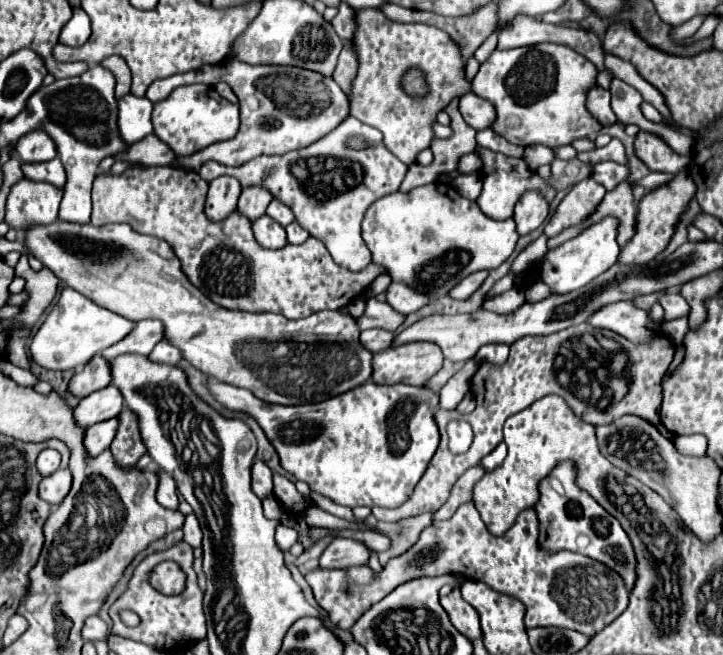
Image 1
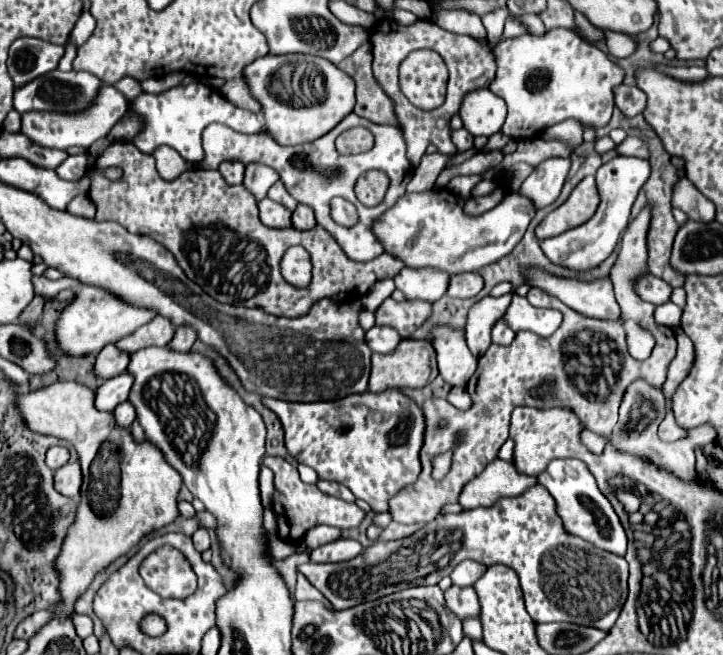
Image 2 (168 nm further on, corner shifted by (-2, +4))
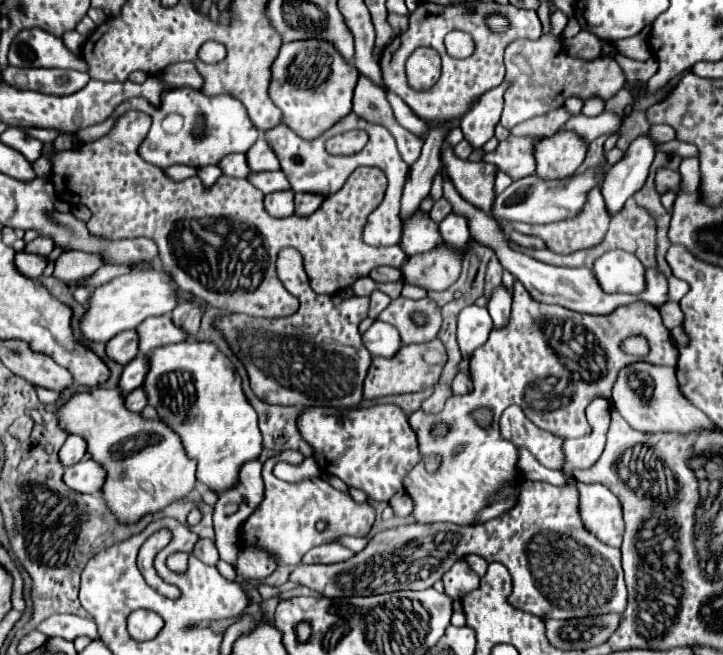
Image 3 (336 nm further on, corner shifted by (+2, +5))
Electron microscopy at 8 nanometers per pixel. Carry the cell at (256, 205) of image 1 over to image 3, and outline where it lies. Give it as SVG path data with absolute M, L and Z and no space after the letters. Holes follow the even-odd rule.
M259 135L255 145L247 151L247 161L249 161L251 173L279 169L279 159L277 159L275 151L271 151L271 145L267 143L267 139L263 139L263 135Z

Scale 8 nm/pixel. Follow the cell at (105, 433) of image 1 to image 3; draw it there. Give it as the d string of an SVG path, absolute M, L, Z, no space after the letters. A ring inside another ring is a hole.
M139 387L125 397L125 403L127 403L127 409L131 411L143 411L143 407L147 405L147 393L143 391L143 387Z

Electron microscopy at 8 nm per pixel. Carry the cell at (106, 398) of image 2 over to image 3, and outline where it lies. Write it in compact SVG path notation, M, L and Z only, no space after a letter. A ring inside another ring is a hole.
M137 355L125 369L123 369L123 375L121 375L121 389L123 391L133 391L137 387L143 385L143 379L147 375L147 355Z

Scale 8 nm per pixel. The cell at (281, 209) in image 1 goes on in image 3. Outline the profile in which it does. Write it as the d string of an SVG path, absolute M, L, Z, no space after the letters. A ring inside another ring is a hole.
M261 171L261 175L249 175L247 181L251 181L251 185L255 185L257 189L261 189L265 195L273 193L273 191L285 191L291 189L283 171Z

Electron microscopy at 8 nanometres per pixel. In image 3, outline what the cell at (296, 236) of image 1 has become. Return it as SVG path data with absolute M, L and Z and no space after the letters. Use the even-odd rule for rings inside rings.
M295 193L295 215L309 217L313 211L319 209L323 203L323 195L309 195L309 193Z

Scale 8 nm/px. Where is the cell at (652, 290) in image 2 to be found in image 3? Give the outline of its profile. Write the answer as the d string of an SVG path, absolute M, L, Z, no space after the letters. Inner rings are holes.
M613 249L593 263L593 275L607 293L641 293L645 289L645 267L627 251Z

